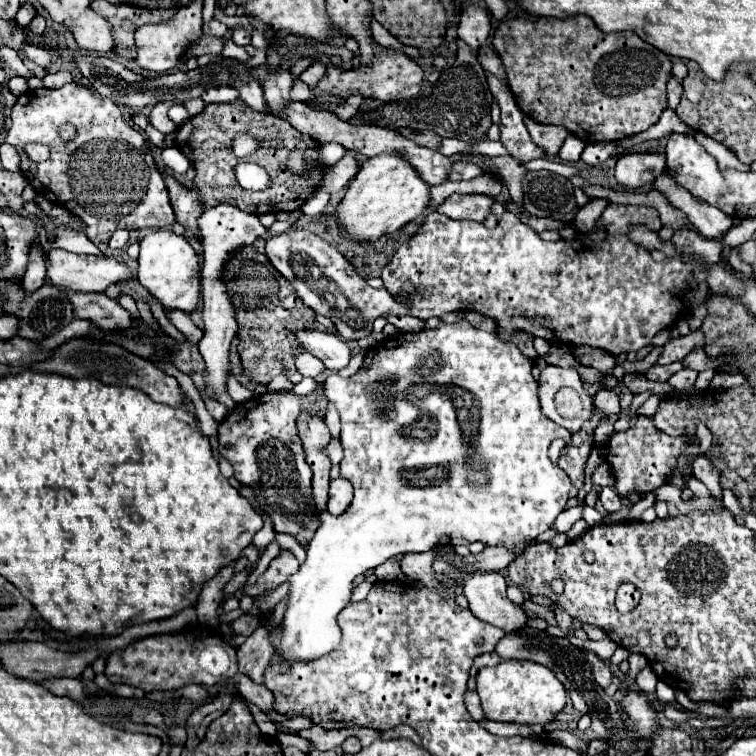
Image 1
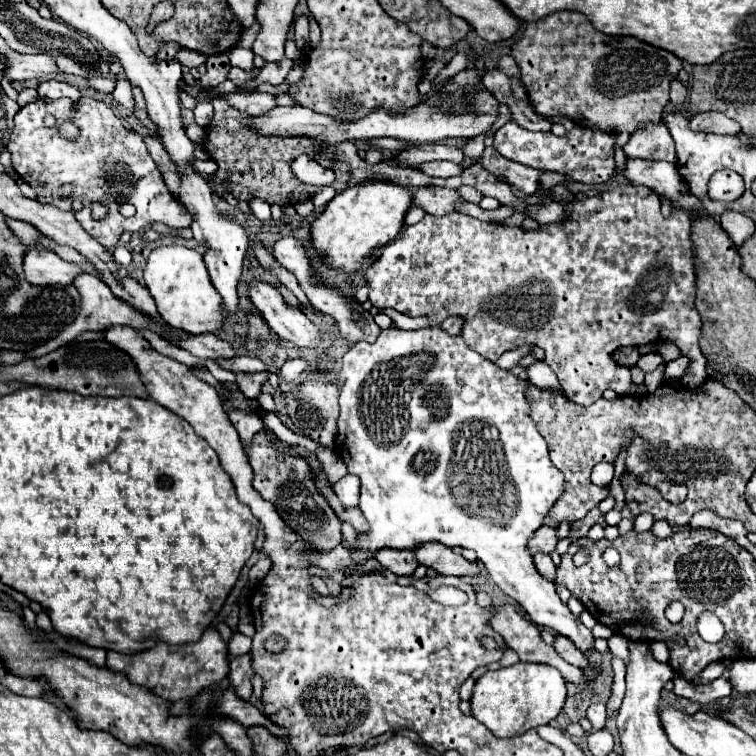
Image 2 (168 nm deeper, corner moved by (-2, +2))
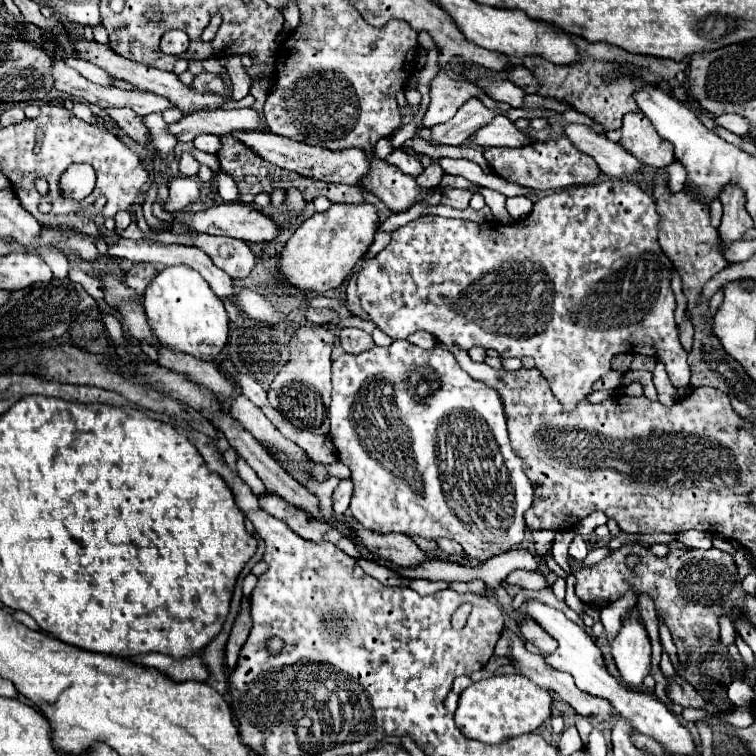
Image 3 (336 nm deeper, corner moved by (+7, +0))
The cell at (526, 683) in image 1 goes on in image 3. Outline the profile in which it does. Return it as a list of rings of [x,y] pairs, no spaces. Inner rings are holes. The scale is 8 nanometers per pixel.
[[[496,675],[472,683],[466,691],[462,691],[454,717],[456,727],[464,737],[484,743],[502,743],[502,739],[512,739],[536,731],[550,717],[550,707],[550,691],[536,687],[524,675]]]

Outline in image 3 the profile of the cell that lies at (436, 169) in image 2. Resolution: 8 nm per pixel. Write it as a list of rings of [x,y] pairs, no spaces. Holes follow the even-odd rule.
[[[402,149],[392,151],[392,153],[386,157],[386,161],[388,161],[390,165],[396,165],[396,167],[398,167],[400,171],[404,171],[406,175],[418,177],[418,175],[422,173],[422,163],[420,163],[416,157],[406,155]]]

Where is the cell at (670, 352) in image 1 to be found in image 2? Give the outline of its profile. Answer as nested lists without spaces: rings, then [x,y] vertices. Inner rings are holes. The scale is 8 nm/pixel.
[[[647,353],[647,355],[639,357],[637,367],[641,367],[643,371],[655,371],[663,363],[665,363],[665,359],[661,357],[661,353]]]

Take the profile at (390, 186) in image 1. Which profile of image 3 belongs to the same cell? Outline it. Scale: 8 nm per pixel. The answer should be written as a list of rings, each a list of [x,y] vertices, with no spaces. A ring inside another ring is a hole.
[[[334,203],[328,211],[314,213],[294,231],[294,235],[280,251],[276,279],[300,291],[326,293],[330,289],[336,289],[338,285],[342,285],[342,281],[350,275],[354,265],[366,253],[376,235],[376,229],[378,229],[378,213],[374,205]]]

